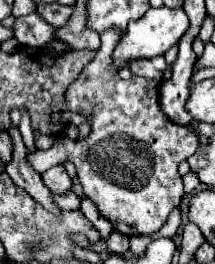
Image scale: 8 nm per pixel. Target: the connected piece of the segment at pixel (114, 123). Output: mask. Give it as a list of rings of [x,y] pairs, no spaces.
[[[107,28],[101,34],[99,52],[65,92],[67,110],[83,114],[91,126],[87,138],[77,142],[55,140],[49,150],[29,154],[29,162],[37,172],[45,172],[67,160],[73,162],[85,196],[111,220],[117,232],[127,236],[153,234],[167,222],[167,216],[183,198],[183,182],[177,168],[197,152],[199,136],[191,128],[163,116],[157,82],[139,76],[123,80],[111,74],[113,40],[119,38],[119,28]]]

